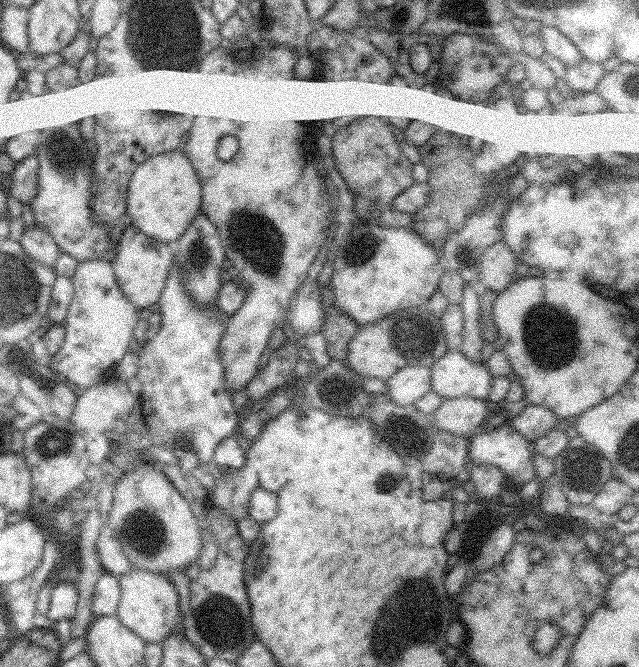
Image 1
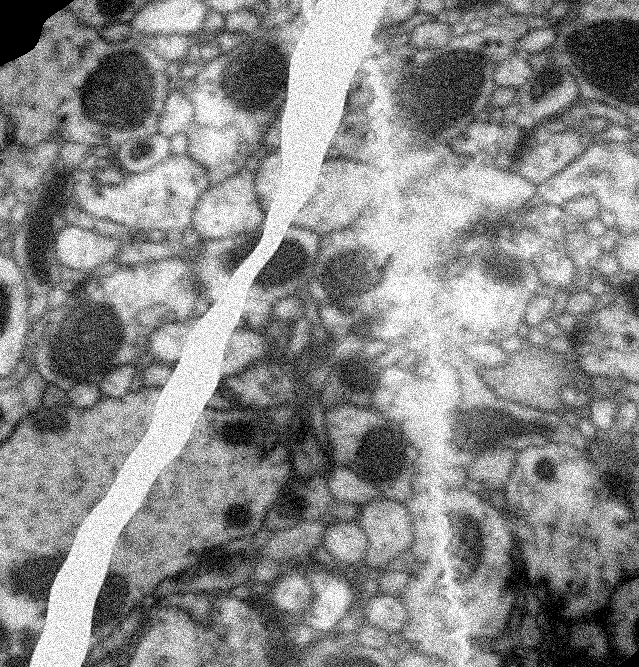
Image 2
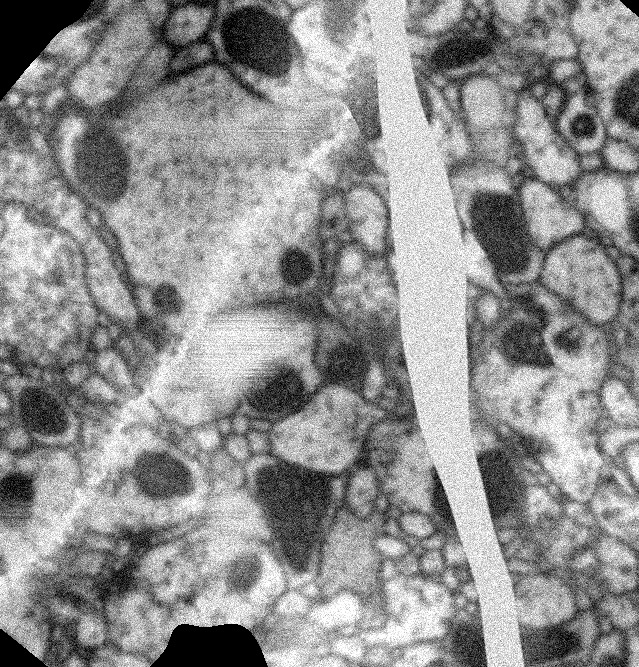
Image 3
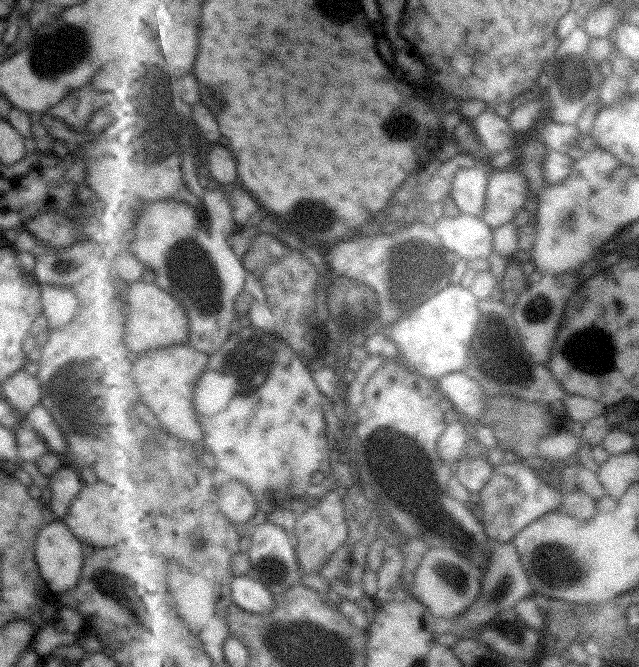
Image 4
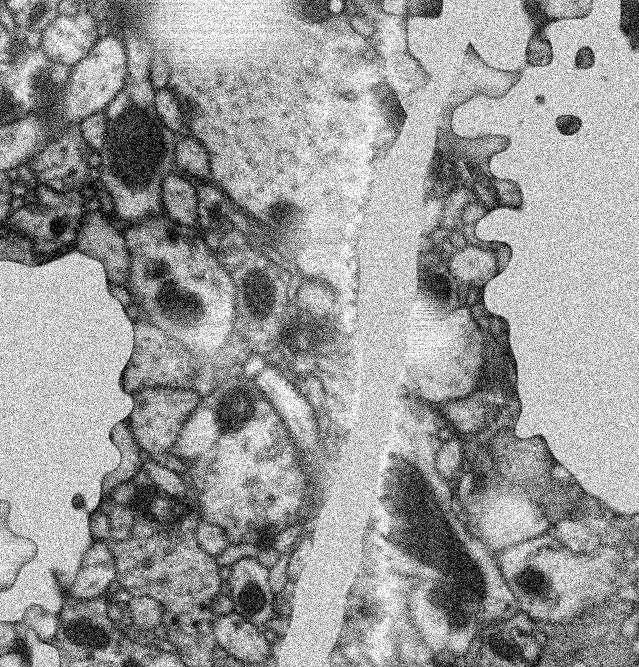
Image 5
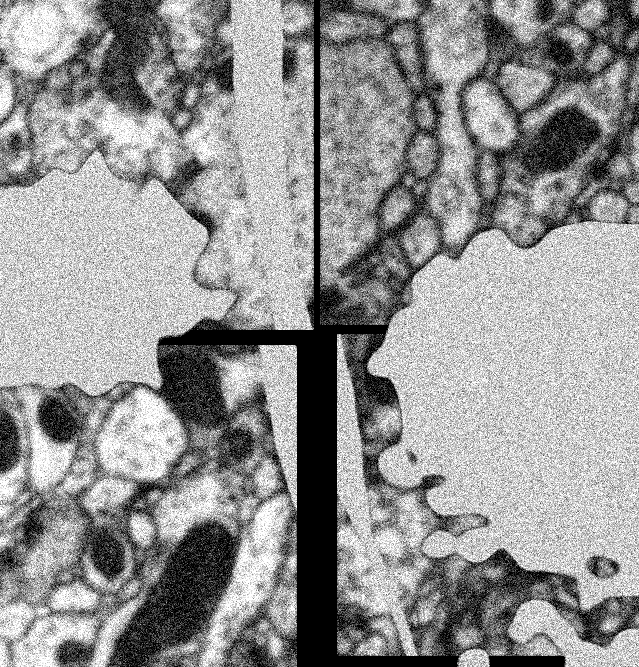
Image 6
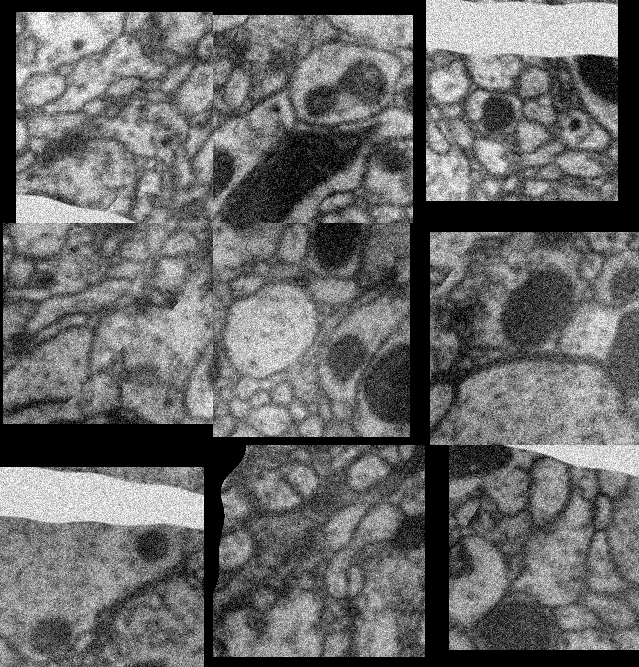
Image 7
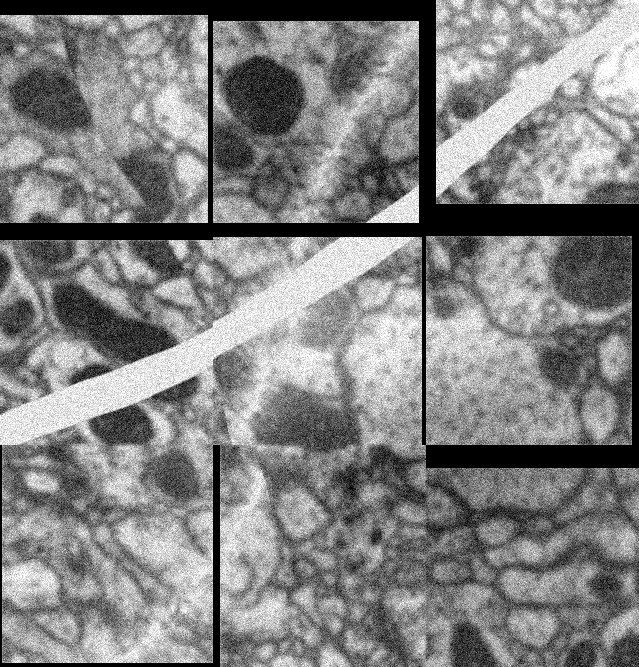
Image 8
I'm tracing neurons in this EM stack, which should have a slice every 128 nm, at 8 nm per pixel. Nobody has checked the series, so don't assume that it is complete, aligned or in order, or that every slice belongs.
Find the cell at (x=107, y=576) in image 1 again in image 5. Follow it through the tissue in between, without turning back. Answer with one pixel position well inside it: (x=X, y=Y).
(x=33, y=9)

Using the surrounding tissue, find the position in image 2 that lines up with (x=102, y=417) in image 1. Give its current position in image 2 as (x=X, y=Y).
(x=60, y=255)

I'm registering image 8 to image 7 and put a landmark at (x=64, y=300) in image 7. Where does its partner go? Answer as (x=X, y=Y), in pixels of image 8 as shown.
(x=88, y=547)

